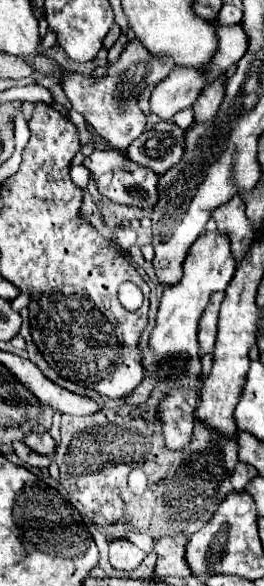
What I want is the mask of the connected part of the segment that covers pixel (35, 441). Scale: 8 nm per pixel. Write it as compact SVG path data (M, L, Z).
M32 432L32 434L28 434L24 438L24 442L26 442L26 446L30 446L38 454L52 454L54 448L56 448L56 442L54 442L54 438L48 432L44 432L44 434Z

